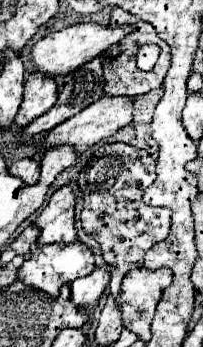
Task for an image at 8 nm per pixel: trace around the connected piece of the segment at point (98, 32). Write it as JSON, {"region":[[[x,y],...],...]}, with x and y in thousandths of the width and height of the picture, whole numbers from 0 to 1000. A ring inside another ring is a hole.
{"region":[[[409,63],[409,69],[369,69],[340,75],[320,86],[291,92],[251,92],[222,110],[202,110],[172,133],[163,133],[163,179],[182,190],[192,207],[241,213],[241,219],[281,219],[281,213],[350,213],[379,196],[399,196],[409,184],[448,179],[458,167],[537,150],[557,133],[576,133],[626,98],[645,98],[645,75],[498,75],[468,63]]]}

